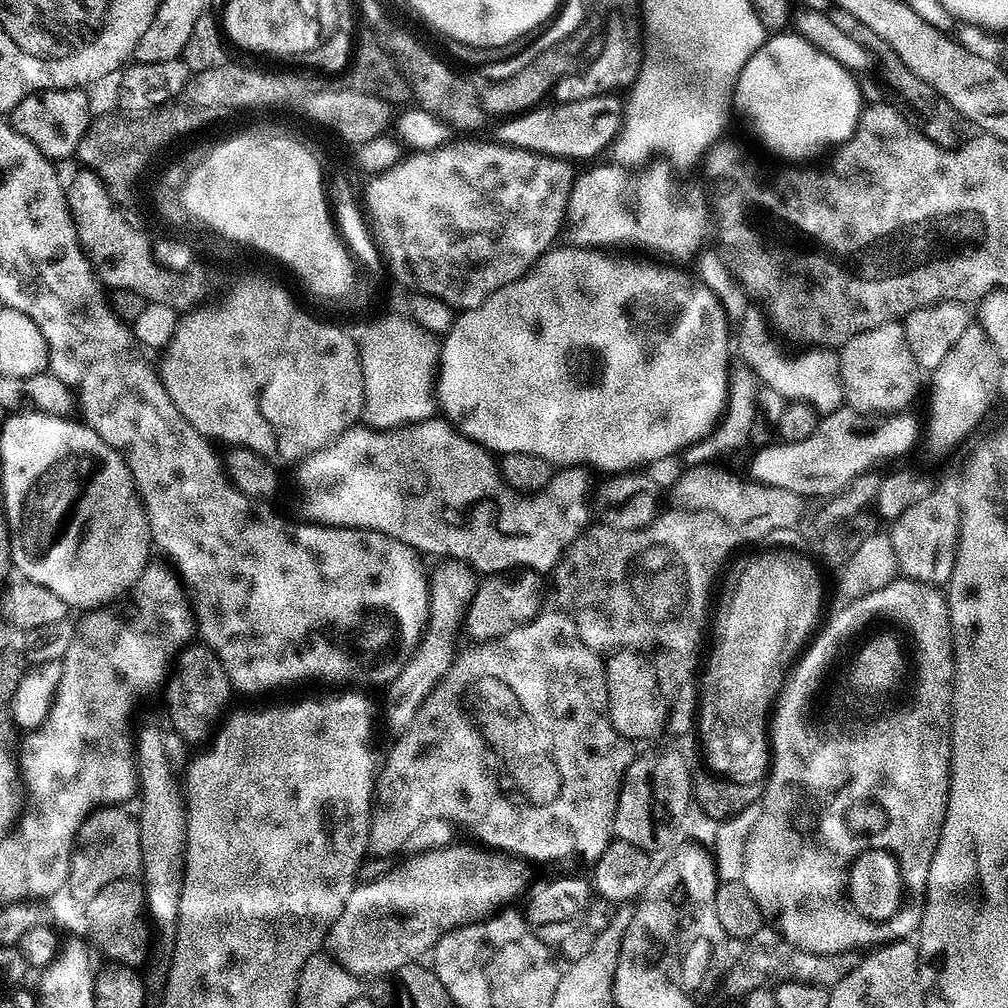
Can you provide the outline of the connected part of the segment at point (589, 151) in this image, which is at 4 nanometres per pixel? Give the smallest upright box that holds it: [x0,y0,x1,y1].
[495,94,622,162]

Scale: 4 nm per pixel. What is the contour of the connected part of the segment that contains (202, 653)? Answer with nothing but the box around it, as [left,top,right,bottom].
[163,642,234,746]

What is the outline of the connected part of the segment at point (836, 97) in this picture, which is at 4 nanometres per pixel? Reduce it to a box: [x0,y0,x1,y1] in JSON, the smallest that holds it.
[732,34,862,162]

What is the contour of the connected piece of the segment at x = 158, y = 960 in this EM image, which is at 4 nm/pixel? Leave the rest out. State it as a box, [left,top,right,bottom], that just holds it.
[134,728,188,993]

